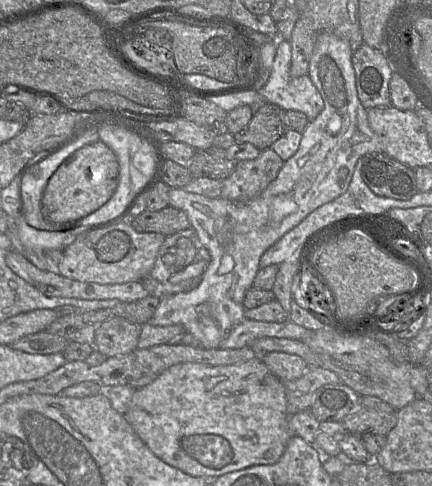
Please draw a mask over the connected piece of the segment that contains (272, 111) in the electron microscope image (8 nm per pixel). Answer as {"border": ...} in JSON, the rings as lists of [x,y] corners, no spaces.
{"border":[[[263,101],[254,109],[249,124],[233,135],[235,143],[251,143],[259,150],[270,148],[286,131],[286,111]]]}

